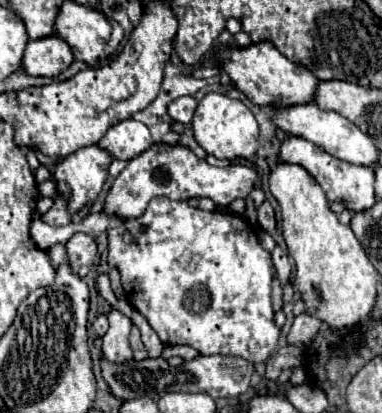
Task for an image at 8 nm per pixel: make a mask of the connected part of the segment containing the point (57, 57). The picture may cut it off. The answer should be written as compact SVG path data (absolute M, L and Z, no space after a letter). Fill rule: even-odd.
M59 36L29 40L23 52L21 66L29 76L59 76L73 62L69 44Z

